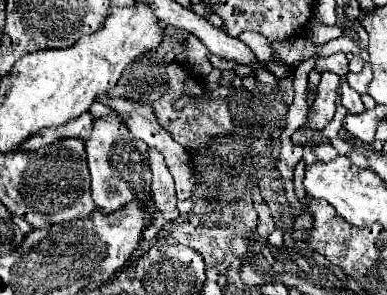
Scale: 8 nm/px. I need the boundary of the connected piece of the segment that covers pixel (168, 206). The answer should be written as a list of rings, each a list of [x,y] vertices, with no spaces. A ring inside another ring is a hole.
[[[150,150],[150,168],[152,168],[152,198],[158,208],[158,212],[164,218],[176,220],[176,194],[174,194],[174,180],[168,172],[168,166],[162,158],[162,154],[156,154],[156,150]]]

